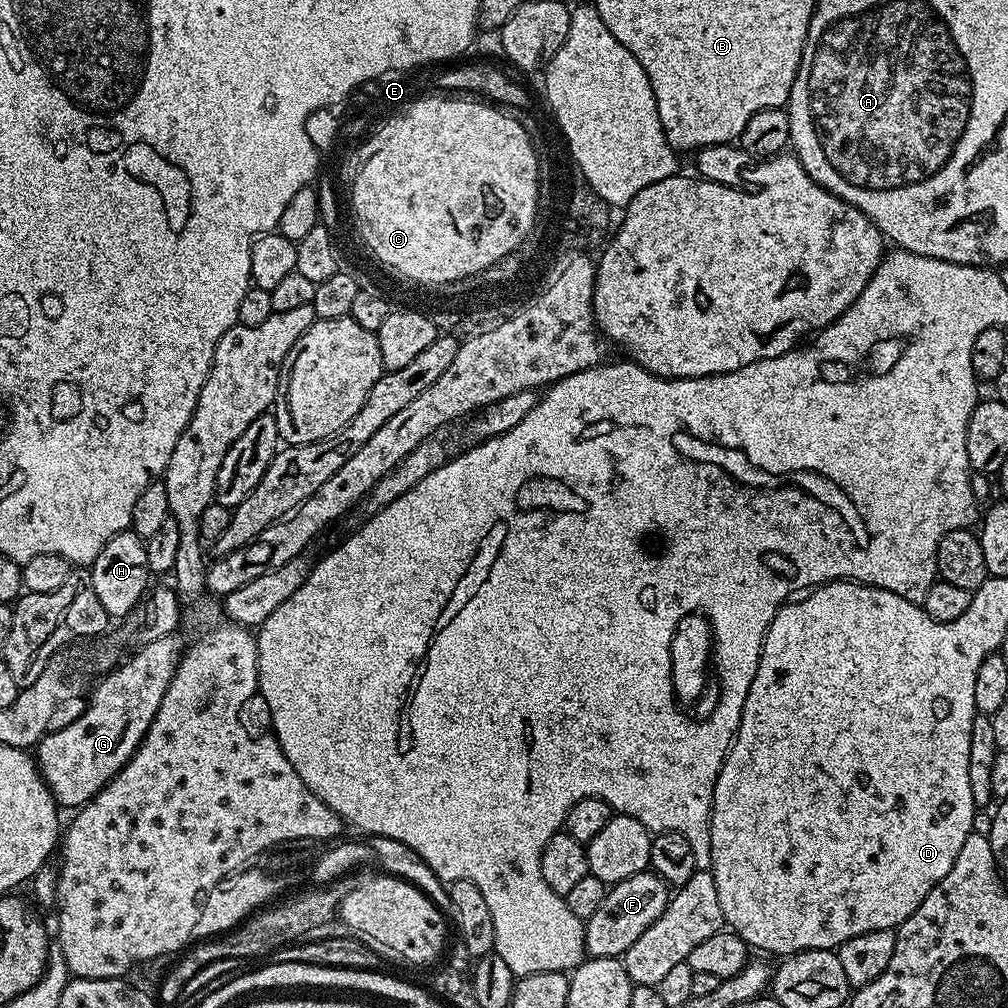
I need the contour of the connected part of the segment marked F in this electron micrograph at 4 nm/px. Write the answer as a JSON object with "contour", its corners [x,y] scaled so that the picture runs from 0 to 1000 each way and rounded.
{"contour":[[[646,863],[634,865],[629,867],[629,871],[621,871],[617,875],[606,878],[601,888],[597,891],[597,899],[593,899],[593,903],[589,903],[589,907],[579,917],[580,945],[584,949],[618,949],[619,944],[625,942],[625,938],[629,938],[629,935],[633,935],[633,931],[637,931],[637,927],[641,927],[641,923],[655,910],[657,903],[661,903],[664,892],[664,878],[660,877],[658,871],[652,869]]]}

